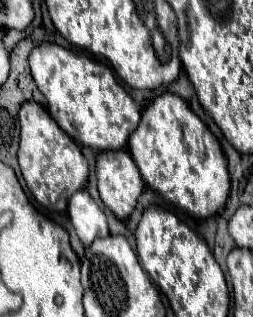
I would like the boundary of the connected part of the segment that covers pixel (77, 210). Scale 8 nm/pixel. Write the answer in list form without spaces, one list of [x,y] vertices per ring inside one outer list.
[[[77,190],[69,200],[69,218],[79,240],[89,246],[95,238],[109,236],[107,216],[87,190]]]

